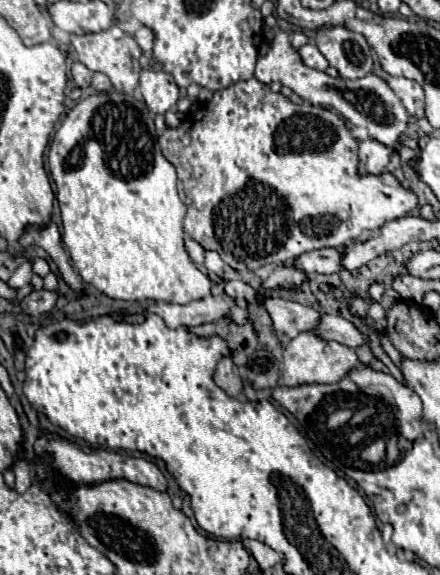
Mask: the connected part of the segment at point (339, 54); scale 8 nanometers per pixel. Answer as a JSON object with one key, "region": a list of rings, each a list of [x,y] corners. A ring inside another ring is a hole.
{"region":[[[336,26],[318,30],[314,42],[322,56],[338,70],[340,78],[344,80],[364,78],[374,68],[372,48],[362,34]]]}

